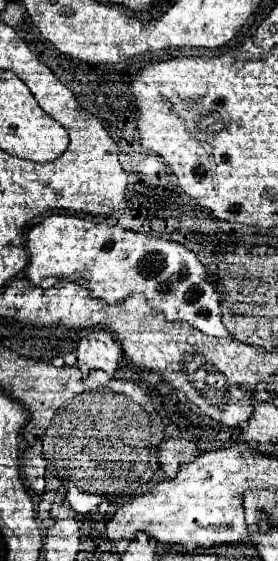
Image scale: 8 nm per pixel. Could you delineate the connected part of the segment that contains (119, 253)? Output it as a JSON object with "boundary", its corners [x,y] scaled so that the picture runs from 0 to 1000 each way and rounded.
{"boundary":[[[453,365],[453,376],[439,373],[432,380],[453,380],[453,383],[374,383],[374,387],[345,387],[345,394],[331,394],[331,390],[288,390],[288,387],[245,387],[245,383],[191,381],[180,383],[180,387],[165,387],[158,394],[144,394],[137,401],[108,405],[101,415],[94,415],[94,433],[101,433],[101,447],[108,447],[108,469],[101,469],[101,476],[94,476],[94,494],[108,497],[108,504],[129,508],[129,512],[151,512],[151,515],[173,515],[173,512],[201,508],[201,501],[223,501],[223,497],[230,497],[230,501],[266,501],[266,504],[309,512],[309,515],[331,522],[331,529],[360,529],[360,533],[374,533],[381,540],[424,540],[424,537],[439,537],[446,529],[460,529],[460,526],[475,526],[475,522],[511,522],[511,526],[525,529],[525,537],[540,540],[540,547],[547,547],[554,554],[590,558],[597,569],[612,569],[612,572],[676,572],[691,583],[727,583],[727,590],[741,590],[748,597],[827,601],[827,594],[820,594],[820,586],[806,583],[799,565],[791,565],[784,522],[777,522],[777,515],[748,504],[741,487],[734,487],[734,472],[719,472],[719,465],[705,465],[705,455],[698,455],[683,444],[662,444],[662,437],[633,437],[633,430],[532,433],[540,426],[554,430],[554,426],[590,426],[590,422],[540,422],[532,415],[482,415],[482,408],[475,408],[475,369],[468,369],[468,365]]]}

